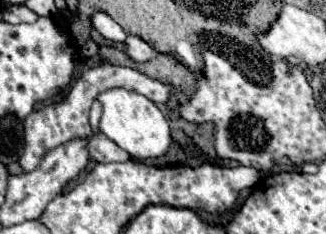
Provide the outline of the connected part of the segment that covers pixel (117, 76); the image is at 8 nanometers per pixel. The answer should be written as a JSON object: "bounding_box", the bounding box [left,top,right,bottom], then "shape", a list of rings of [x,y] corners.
{"bounding_box":[19,63,171,171],"shape":[[[101,63],[93,69],[87,69],[81,73],[81,77],[69,87],[69,93],[59,99],[53,105],[47,105],[39,111],[33,111],[25,121],[23,121],[23,155],[19,159],[19,165],[23,167],[23,171],[33,171],[41,165],[43,157],[47,151],[73,141],[73,139],[85,139],[87,141],[87,149],[89,149],[89,159],[95,163],[111,163],[111,161],[129,161],[129,153],[121,151],[113,141],[109,141],[105,135],[101,133],[93,133],[91,125],[89,125],[89,107],[91,103],[97,99],[97,95],[101,95],[103,91],[109,89],[127,89],[127,91],[135,91],[143,97],[147,97],[153,103],[167,103],[169,99],[169,91],[171,87],[167,83],[155,81],[135,69],[129,67],[119,67],[119,65],[111,65],[111,63]]]}

